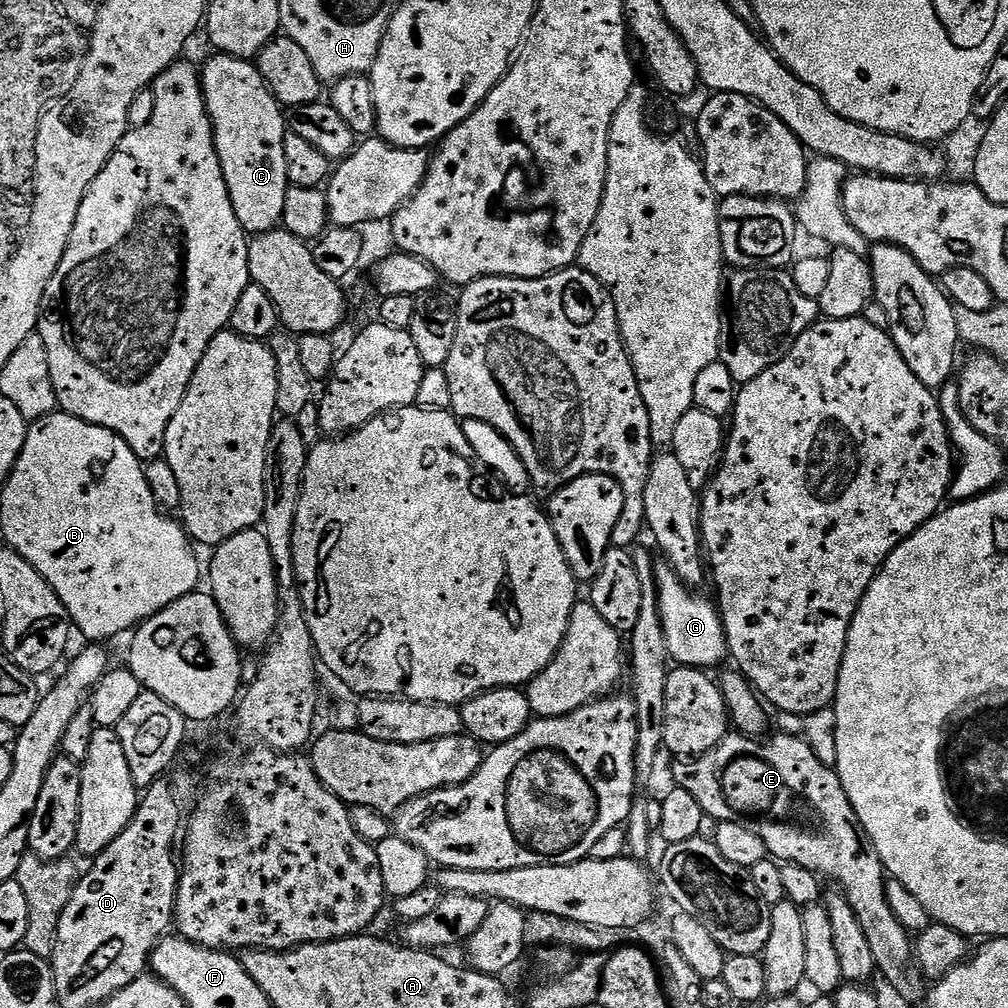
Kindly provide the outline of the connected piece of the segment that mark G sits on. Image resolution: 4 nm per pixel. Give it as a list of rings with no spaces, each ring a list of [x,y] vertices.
[[[660,562],[655,565],[656,569],[656,590],[660,615],[664,617],[664,629],[668,639],[668,655],[677,665],[685,668],[699,668],[701,670],[712,670],[715,664],[720,664],[729,655],[728,639],[724,633],[724,621],[721,617],[719,607],[712,604],[704,596],[699,596],[699,591],[693,590],[684,581],[678,578],[678,574],[667,562]]]

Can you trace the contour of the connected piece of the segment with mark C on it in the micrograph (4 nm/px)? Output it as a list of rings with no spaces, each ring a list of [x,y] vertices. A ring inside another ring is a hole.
[[[223,54],[213,55],[211,60],[202,65],[200,73],[200,85],[204,91],[204,101],[208,107],[208,116],[212,120],[212,133],[214,142],[218,150],[218,158],[222,162],[222,174],[226,178],[226,190],[230,194],[230,202],[234,206],[234,214],[238,214],[238,222],[244,227],[245,233],[259,234],[262,232],[271,232],[281,227],[284,218],[284,207],[286,206],[286,194],[290,187],[288,175],[286,174],[286,146],[284,145],[284,133],[286,131],[286,112],[280,103],[272,96],[271,90],[266,86],[262,78],[260,69],[250,60],[239,60],[233,56]]]

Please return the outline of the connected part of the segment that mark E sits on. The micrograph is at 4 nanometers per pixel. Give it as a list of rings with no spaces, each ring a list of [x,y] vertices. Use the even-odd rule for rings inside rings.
[[[739,734],[724,736],[722,742],[714,746],[714,750],[676,762],[672,768],[675,787],[690,790],[690,794],[698,798],[698,806],[702,806],[704,814],[718,821],[740,822],[754,830],[754,834],[766,842],[769,857],[784,864],[806,866],[806,870],[821,878],[829,876],[858,914],[858,920],[862,922],[866,938],[870,941],[870,948],[874,950],[879,975],[884,975],[902,995],[919,997],[922,973],[914,963],[913,937],[896,920],[894,910],[890,910],[884,863],[858,814],[854,814],[854,806],[842,786],[840,775],[833,765],[822,762],[822,758],[818,758],[818,754],[801,736],[776,734],[773,740],[767,740]]]

